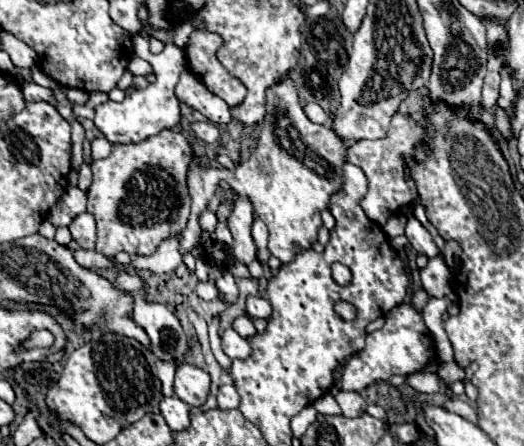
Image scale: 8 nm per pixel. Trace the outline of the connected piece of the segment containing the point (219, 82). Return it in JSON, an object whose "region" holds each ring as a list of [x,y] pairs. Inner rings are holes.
{"region":[[[193,30],[191,40],[185,48],[187,66],[203,80],[203,84],[213,94],[223,98],[229,106],[237,106],[239,102],[243,102],[247,90],[243,90],[243,84],[237,78],[231,78],[227,70],[219,66],[215,50],[219,50],[217,34],[207,34],[205,30]]]}

